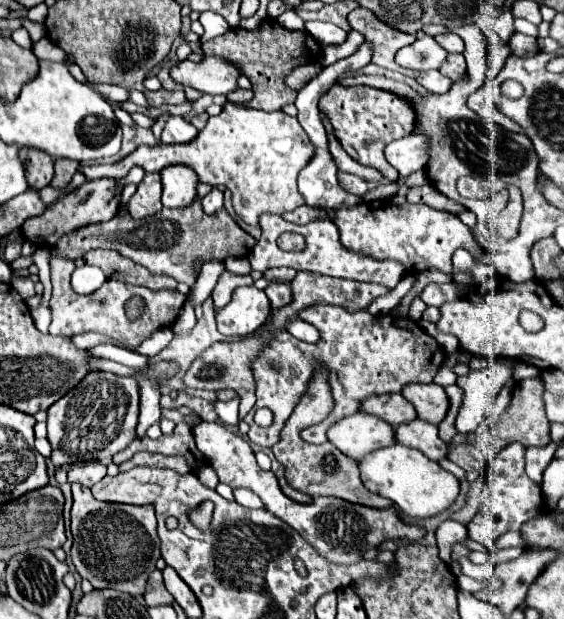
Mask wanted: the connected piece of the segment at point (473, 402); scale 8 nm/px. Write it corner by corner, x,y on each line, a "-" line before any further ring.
500,359
480,371
470,371
466,377
458,377
458,385
464,389
464,401
456,421
458,433
470,433
486,419
504,383
512,381
516,365
516,361

